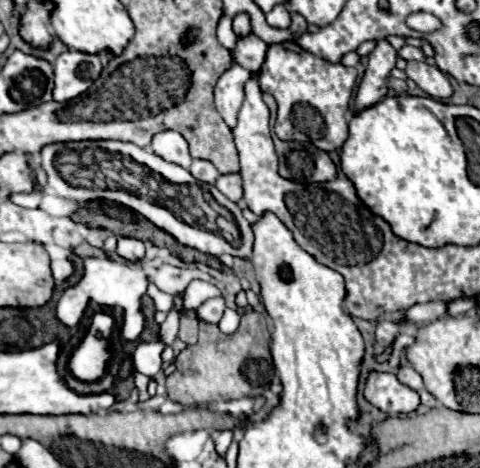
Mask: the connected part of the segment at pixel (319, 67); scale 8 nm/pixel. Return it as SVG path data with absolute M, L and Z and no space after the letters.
M296 42L272 44L266 54L266 62L260 70L260 90L276 98L278 118L274 132L280 140L290 142L312 142L324 152L338 150L348 138L348 104L356 86L356 68L346 68L342 64L326 62L306 50Z

